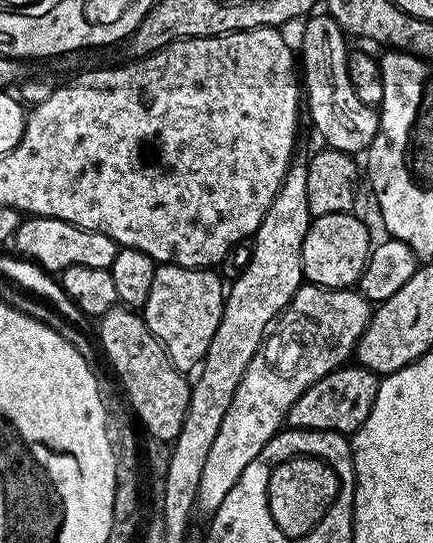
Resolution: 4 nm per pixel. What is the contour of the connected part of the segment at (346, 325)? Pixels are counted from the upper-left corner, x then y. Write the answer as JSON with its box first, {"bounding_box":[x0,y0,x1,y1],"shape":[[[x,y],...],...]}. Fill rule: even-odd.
{"bounding_box":[197,283,371,517],"shape":[[[303,283],[294,293],[247,365],[207,455],[197,494],[199,511],[205,517],[217,512],[243,470],[259,455],[267,441],[282,430],[291,405],[312,383],[346,364],[346,358],[354,354],[371,315],[369,300],[355,289]]]}

